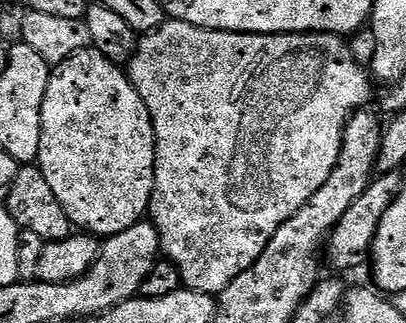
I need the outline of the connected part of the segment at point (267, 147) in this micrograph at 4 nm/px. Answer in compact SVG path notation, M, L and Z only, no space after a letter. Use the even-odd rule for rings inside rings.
M166 20L159 29L140 35L137 50L127 64L127 73L135 92L139 92L147 104L157 137L155 188L149 201L148 217L159 232L161 254L179 268L184 289L214 296L221 295L239 272L247 272L247 268L263 256L263 248L271 244L271 236L275 236L282 224L291 220L291 216L327 184L327 176L331 176L339 160L345 123L358 110L370 105L374 86L370 71L357 63L348 41L340 34L236 34L176 20Z

